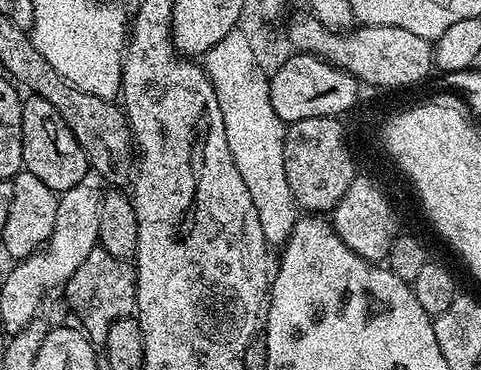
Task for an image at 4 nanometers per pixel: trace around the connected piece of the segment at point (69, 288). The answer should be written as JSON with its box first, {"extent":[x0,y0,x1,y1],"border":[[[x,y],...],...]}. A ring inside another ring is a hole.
{"extent":[63,247,136,346],"border":[[[99,247],[90,251],[74,275],[63,285],[65,297],[79,328],[93,345],[103,346],[110,327],[118,319],[133,316],[136,308],[136,266]]]}

